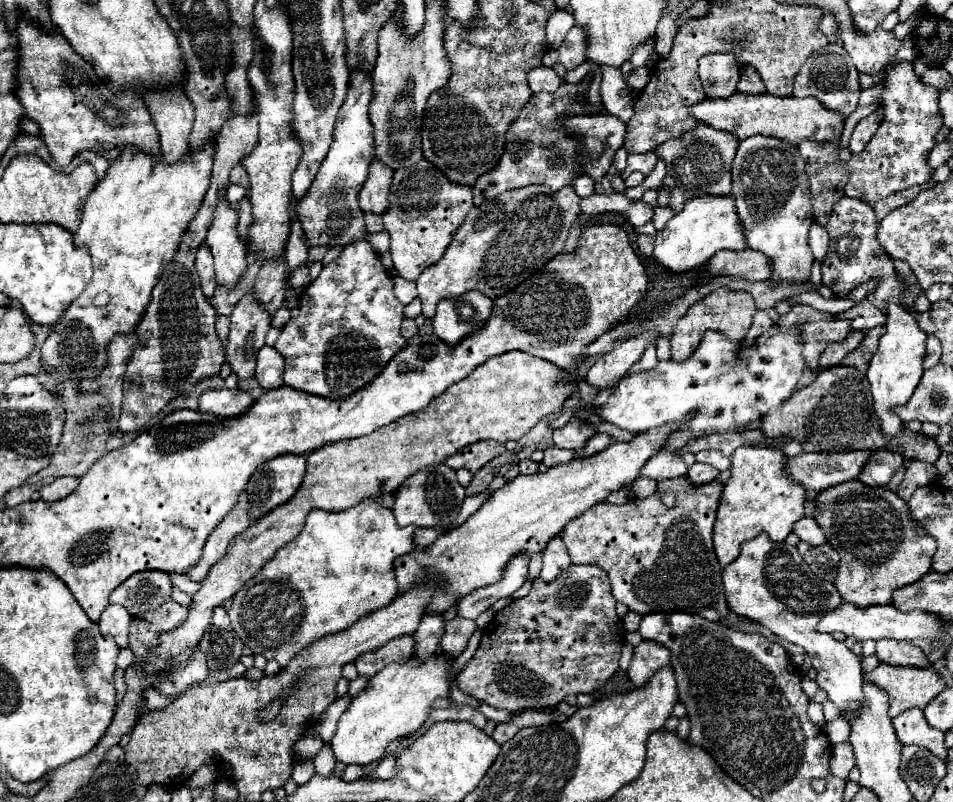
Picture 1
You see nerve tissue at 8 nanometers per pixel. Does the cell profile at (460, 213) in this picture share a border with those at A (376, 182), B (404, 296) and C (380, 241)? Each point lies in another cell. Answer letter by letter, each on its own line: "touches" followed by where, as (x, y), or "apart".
A: touches (388, 193)
B: touches (405, 278)
C: touches (389, 237)

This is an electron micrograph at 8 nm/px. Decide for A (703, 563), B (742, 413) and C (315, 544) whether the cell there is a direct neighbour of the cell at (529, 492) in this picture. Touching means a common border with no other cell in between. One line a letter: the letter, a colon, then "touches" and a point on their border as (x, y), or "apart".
A: touches (580, 515)
B: touches (659, 427)
C: touches (395, 570)

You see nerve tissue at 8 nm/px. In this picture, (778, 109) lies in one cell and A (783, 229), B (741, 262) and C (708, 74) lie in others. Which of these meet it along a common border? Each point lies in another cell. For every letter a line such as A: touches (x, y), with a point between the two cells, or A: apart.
A: touches (770, 136)
B: apart
C: touches (720, 97)

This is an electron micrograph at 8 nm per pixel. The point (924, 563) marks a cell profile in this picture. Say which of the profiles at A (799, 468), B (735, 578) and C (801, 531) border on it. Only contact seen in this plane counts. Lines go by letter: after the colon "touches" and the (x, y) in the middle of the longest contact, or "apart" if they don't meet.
A: touches (839, 483)
B: touches (838, 592)
C: touches (821, 529)

